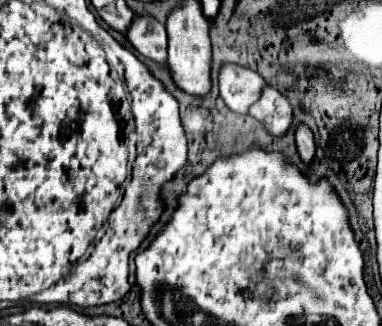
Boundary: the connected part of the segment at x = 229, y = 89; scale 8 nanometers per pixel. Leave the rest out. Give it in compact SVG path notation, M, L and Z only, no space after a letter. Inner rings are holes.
M225 65L219 73L219 91L233 113L247 115L249 107L265 89L265 79L255 71L239 65Z

